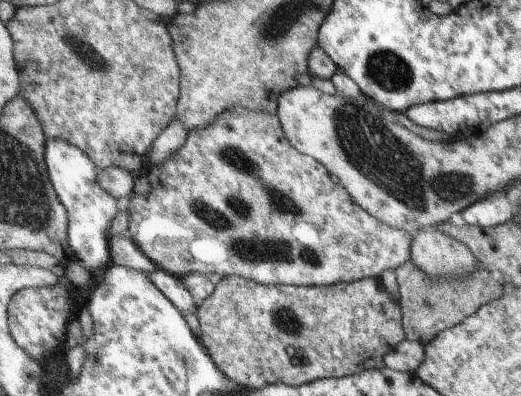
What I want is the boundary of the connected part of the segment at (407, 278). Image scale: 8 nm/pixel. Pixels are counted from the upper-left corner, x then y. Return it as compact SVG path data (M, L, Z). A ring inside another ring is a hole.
M411 259L394 272L399 284L399 302L404 307L404 330L410 335L411 341L423 346L437 333L458 325L483 305L503 295L501 283L496 282L484 268L471 273L467 279L455 279L449 283L433 281L427 273L417 269Z

